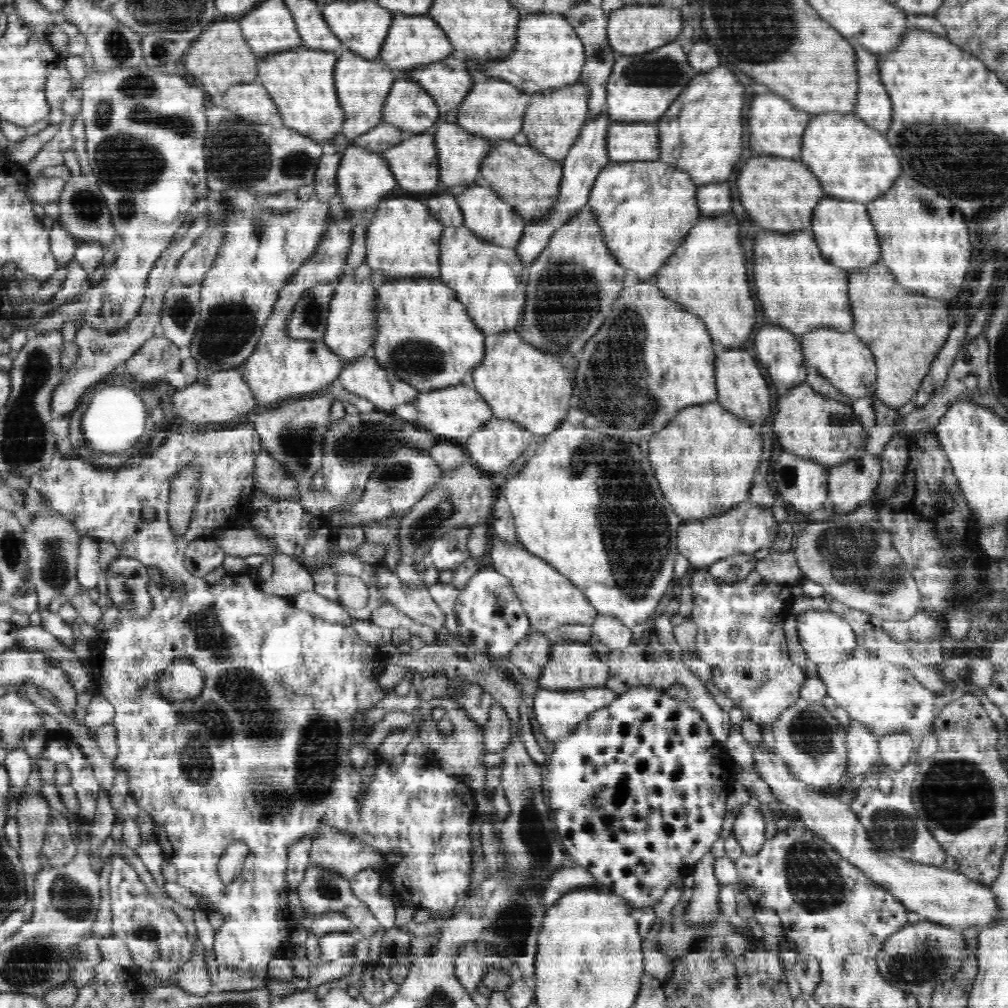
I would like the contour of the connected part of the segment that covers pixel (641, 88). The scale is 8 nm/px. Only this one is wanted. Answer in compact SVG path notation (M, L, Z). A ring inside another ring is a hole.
M676 40L645 53L616 55L610 78L606 82L606 112L610 113L611 122L658 122L689 80L697 75L696 69L686 58L682 44Z

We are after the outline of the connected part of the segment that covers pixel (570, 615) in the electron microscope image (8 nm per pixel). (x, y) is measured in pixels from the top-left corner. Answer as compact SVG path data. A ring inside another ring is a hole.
M495 537L490 550L490 564L510 579L516 596L521 600L531 628L546 633L563 624L580 623L591 626L599 612L588 597L570 579L560 574L551 564L526 550L522 543L510 544Z

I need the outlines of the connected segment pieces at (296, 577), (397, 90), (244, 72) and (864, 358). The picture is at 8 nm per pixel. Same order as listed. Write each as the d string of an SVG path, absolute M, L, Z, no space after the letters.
M276 553L267 555L264 560L270 564L271 577L265 581L258 581L258 588L266 594L292 598L296 593L302 591L314 591L314 580L312 576L290 555Z
M396 71L396 73L394 84L388 94L387 102L384 104L382 122L395 125L400 132L409 130L418 134L430 131L436 120L442 116L439 105L435 103L431 93L410 76L410 72Z
M222 20L214 21L212 26L208 26L197 40L192 42L184 58L184 66L188 74L192 74L202 84L204 91L208 92L211 98L216 94L224 94L233 84L257 80L257 61L257 56L244 38L240 24L236 20Z
M818 328L806 335L800 335L799 341L803 345L807 367L816 368L821 376L844 394L844 398L855 400L874 394L877 364L874 364L870 348L856 334L852 334L852 330L840 332L834 328Z

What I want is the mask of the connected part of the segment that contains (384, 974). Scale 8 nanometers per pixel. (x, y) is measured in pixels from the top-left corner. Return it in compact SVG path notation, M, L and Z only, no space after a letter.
M368 968L359 982L359 993L373 1007L392 1000L398 992L399 984L388 976L388 968Z

